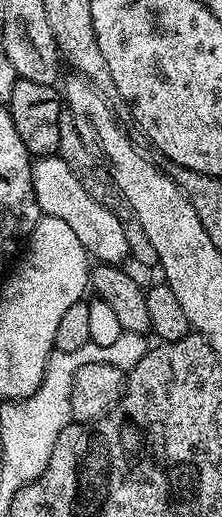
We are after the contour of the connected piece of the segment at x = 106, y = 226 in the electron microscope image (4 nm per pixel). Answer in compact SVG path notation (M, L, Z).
M41 157L33 163L33 192L42 216L64 221L94 260L105 265L121 265L124 259L130 258L125 225L120 217L85 192L79 177L71 173L69 166L60 157Z

